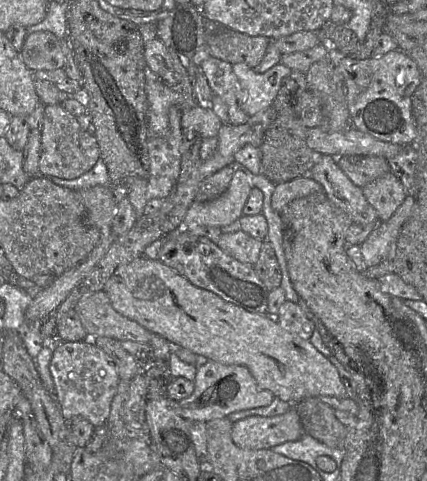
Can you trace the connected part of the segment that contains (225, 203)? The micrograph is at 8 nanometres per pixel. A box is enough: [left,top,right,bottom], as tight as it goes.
[183,167,253,228]

